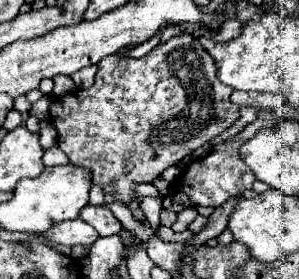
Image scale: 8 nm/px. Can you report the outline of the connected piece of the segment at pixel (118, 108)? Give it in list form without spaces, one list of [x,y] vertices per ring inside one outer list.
[[[183,34],[153,48],[139,60],[107,56],[105,64],[99,62],[91,88],[75,90],[63,98],[51,98],[51,122],[59,132],[57,144],[67,154],[69,162],[89,168],[93,184],[99,184],[101,188],[113,186],[111,192],[105,194],[105,204],[119,202],[127,206],[129,202],[139,200],[133,190],[137,184],[151,184],[165,168],[175,166],[239,118],[239,108],[229,100],[231,92],[233,88],[219,82],[215,62],[203,46],[191,34]]]

